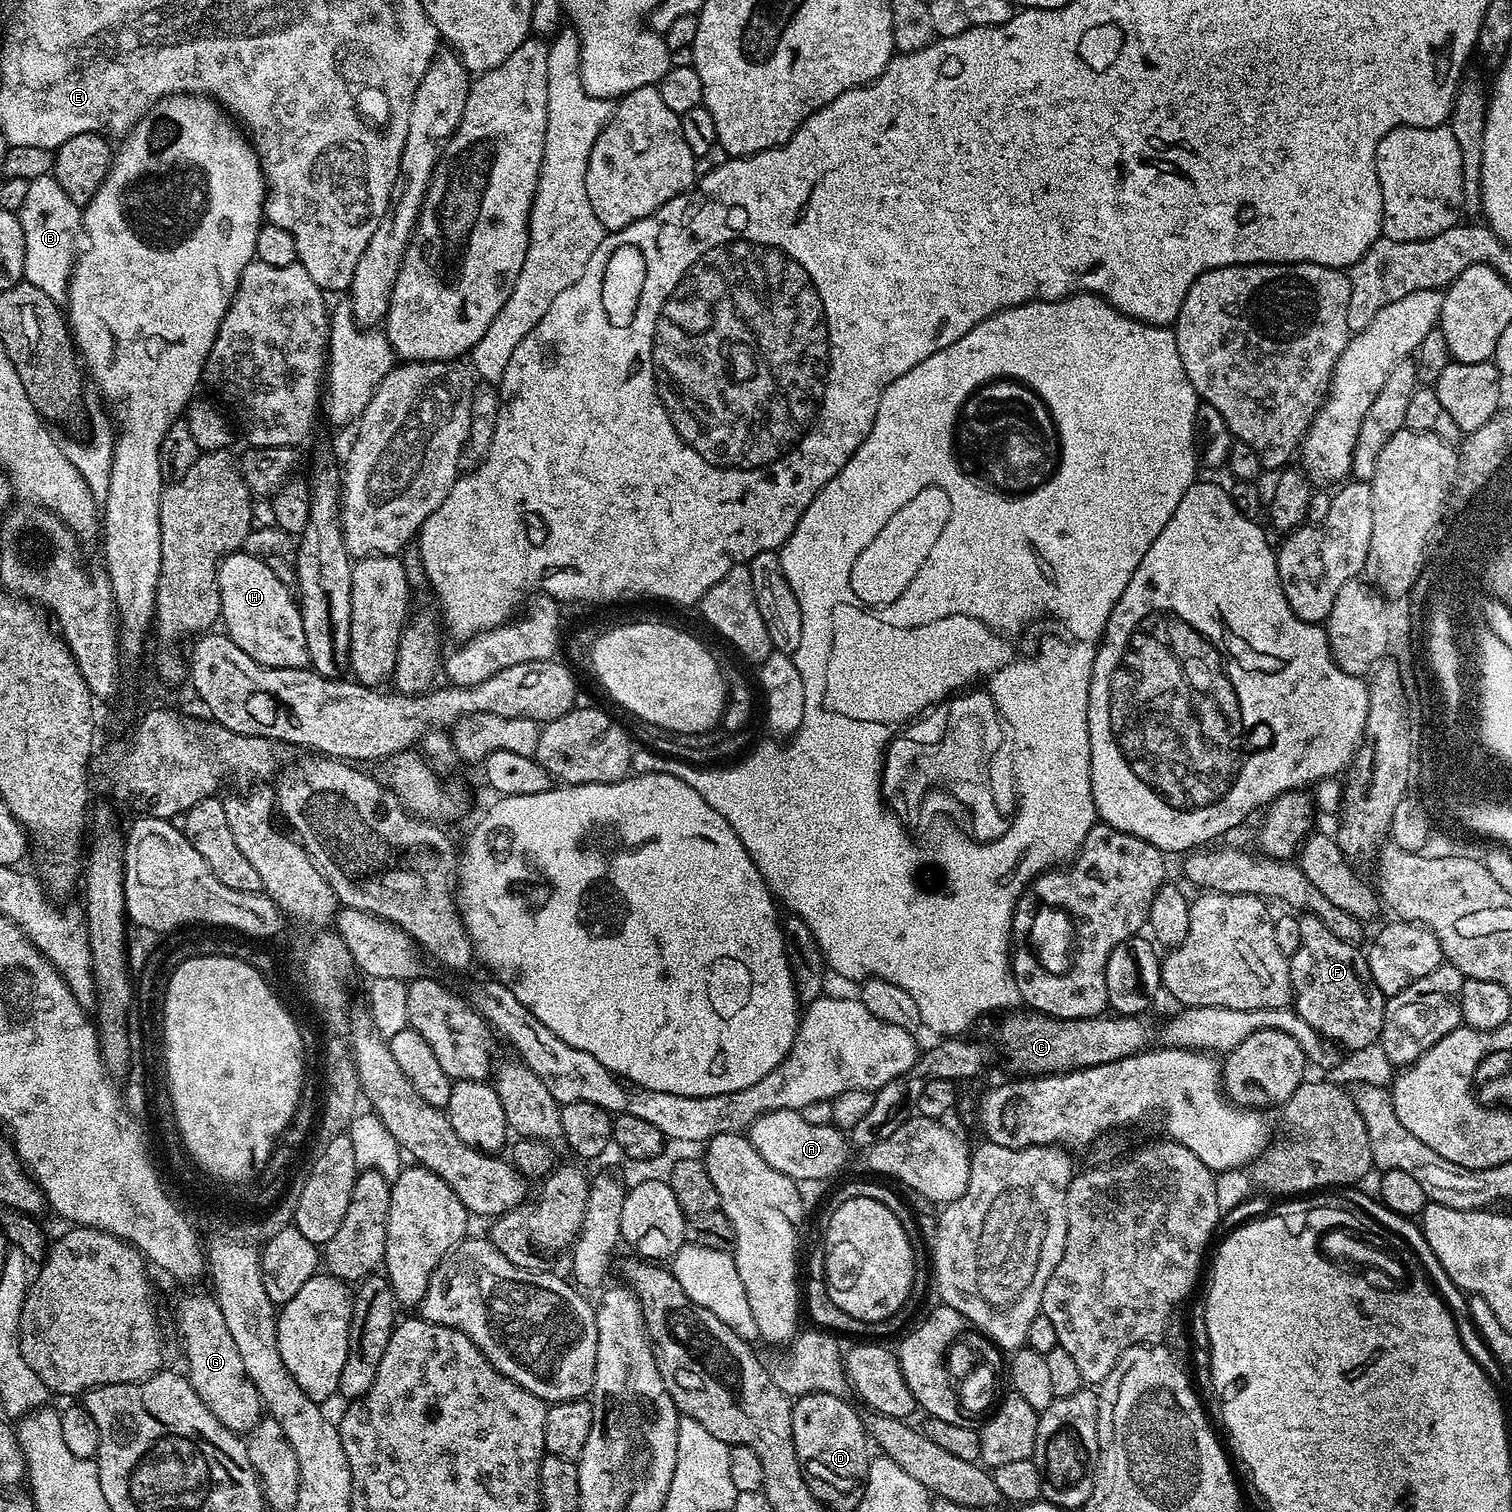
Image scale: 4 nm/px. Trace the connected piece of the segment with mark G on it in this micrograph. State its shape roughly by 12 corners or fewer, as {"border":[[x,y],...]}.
{"border":[[186,1293],[186,1375],[231,1432],[262,1419],[215,1295]]}

